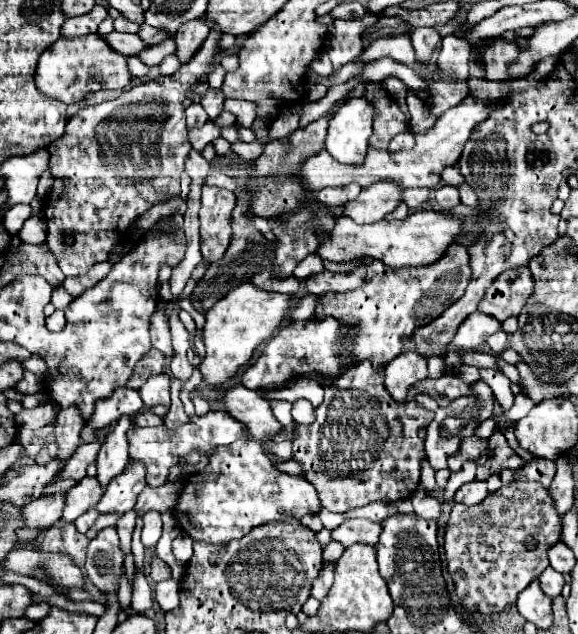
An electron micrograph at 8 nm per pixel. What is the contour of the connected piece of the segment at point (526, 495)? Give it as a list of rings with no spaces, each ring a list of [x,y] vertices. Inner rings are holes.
[[[514,481],[490,493],[478,507],[454,503],[446,525],[444,551],[460,605],[472,613],[498,615],[506,605],[516,603],[518,593],[548,567],[548,549],[558,539],[560,519],[542,483]]]

